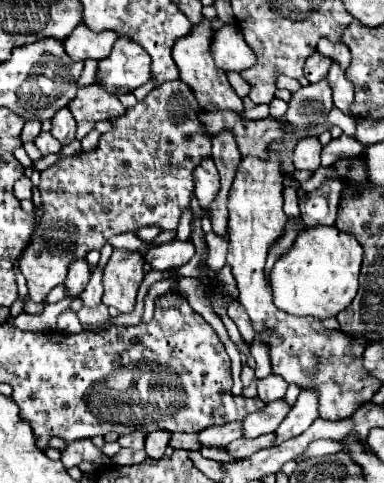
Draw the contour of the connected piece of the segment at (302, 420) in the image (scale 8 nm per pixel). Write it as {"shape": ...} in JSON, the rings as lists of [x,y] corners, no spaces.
{"shape":[[[306,389],[298,395],[296,405],[290,409],[290,413],[282,421],[282,425],[278,425],[276,443],[282,443],[290,437],[300,435],[304,429],[310,427],[310,423],[314,419],[318,419],[318,397],[314,391]]]}

